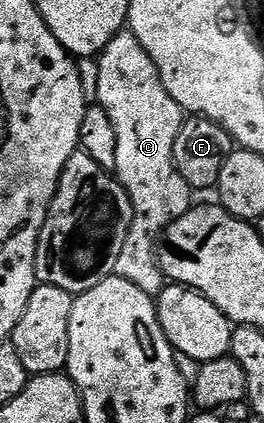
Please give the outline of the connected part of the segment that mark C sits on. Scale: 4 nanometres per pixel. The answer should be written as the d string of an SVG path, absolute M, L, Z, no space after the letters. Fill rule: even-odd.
M121 31L114 39L110 39L103 53L99 54L98 60L100 66L96 101L103 105L118 131L118 155L114 176L128 193L132 204L130 231L126 235L126 243L122 243L122 252L118 254L115 276L126 279L126 283L134 283L138 291L146 291L148 297L155 299L166 284L165 275L156 262L156 243L166 231L166 227L170 227L174 219L181 217L194 205L194 190L186 183L186 179L182 179L174 163L174 139L178 139L178 131L184 125L186 114L172 98L170 91L166 91L158 75L158 67L154 59L150 59L146 47L142 47L142 43L138 43L138 39L130 31Z

